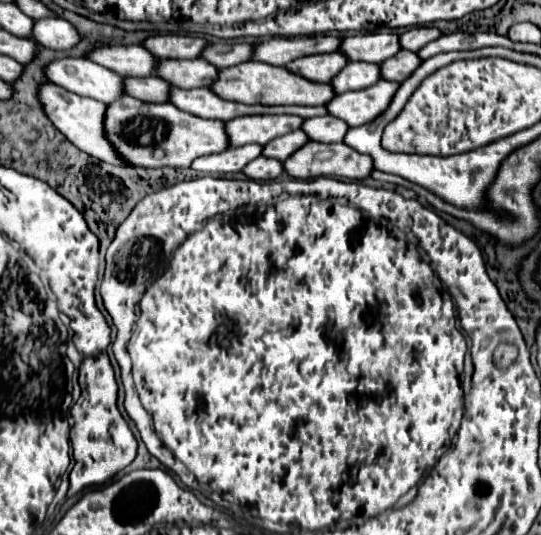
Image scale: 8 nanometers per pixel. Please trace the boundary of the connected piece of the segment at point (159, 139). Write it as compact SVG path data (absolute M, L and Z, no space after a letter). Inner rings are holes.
M124 96L118 100L118 104L110 104L106 110L106 134L110 134L112 144L126 156L126 162L132 166L142 166L142 168L190 168L190 164L204 154L214 154L214 152L224 152L230 146L230 138L226 132L226 124L222 120L206 120L200 116L192 116L188 112L178 110L172 102L164 104L150 104L142 102L132 96Z

